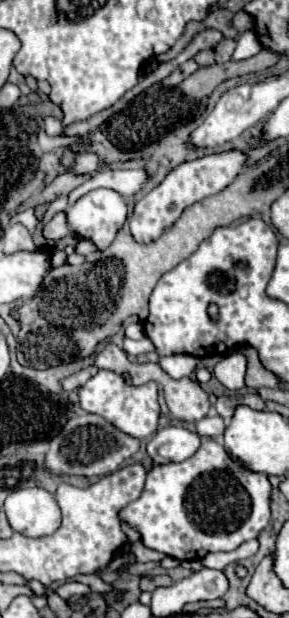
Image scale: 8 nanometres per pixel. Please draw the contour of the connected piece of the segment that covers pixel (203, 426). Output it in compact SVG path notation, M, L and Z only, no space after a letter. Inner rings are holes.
M218 414L206 416L200 422L196 422L196 432L202 438L220 438L224 430L226 430L226 424L224 424L224 420Z

